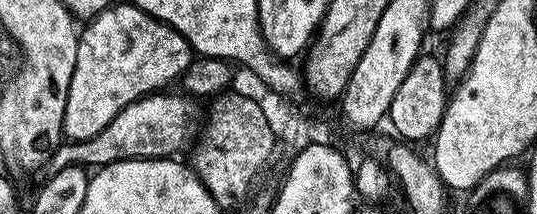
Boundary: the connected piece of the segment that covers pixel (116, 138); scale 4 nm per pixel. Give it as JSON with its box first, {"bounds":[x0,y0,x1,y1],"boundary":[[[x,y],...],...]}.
{"bounds":[48,91,200,170],"boundary":[[[159,91],[148,97],[141,97],[138,101],[128,103],[128,107],[124,107],[124,111],[120,111],[120,115],[116,115],[116,119],[112,119],[112,123],[108,123],[108,127],[104,127],[104,131],[100,131],[100,135],[96,135],[92,139],[70,141],[59,145],[48,162],[49,168],[51,170],[63,169],[69,165],[101,167],[117,161],[153,161],[155,159],[170,159],[178,155],[178,152],[186,144],[187,148],[195,140],[196,134],[199,132],[200,109],[198,113],[197,107],[194,106],[197,104],[189,96],[177,97],[176,94],[170,92],[174,91]]]}

